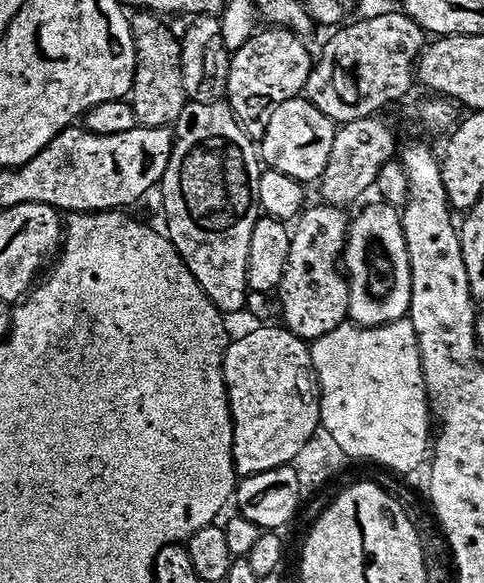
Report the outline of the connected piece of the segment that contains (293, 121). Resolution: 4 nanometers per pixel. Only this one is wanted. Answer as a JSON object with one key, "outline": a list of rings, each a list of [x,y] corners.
{"outline":[[[301,95],[274,105],[268,118],[266,131],[259,140],[262,162],[268,168],[283,171],[283,175],[291,175],[296,181],[316,182],[327,167],[327,155],[331,155],[335,122]]]}

